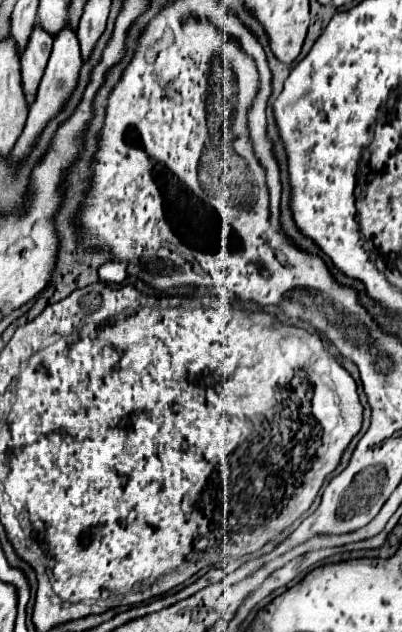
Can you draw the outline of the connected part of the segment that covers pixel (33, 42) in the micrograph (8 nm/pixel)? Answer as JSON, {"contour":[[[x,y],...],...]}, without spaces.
{"contour":[[[36,23],[30,33],[30,41],[22,53],[22,85],[28,103],[34,103],[36,99],[36,89],[44,75],[50,51],[52,51],[52,37]]]}

